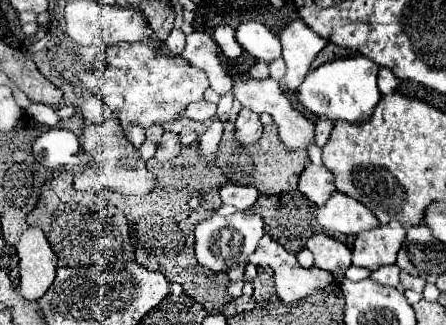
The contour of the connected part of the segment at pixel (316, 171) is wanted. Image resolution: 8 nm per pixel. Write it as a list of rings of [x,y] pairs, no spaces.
[[[314,164],[306,166],[306,172],[302,172],[298,188],[316,206],[324,206],[330,200],[330,196],[336,192],[330,170],[324,166],[314,166]]]

